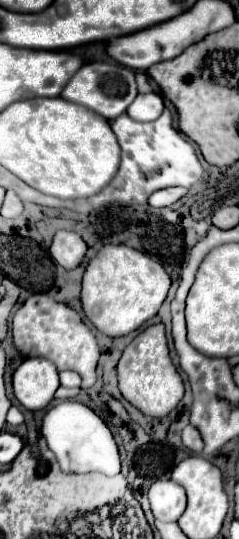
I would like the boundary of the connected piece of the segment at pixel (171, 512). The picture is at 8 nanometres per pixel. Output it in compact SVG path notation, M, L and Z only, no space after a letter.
M158 480L150 486L148 498L152 504L152 514L162 522L176 522L186 508L184 488L172 480Z

